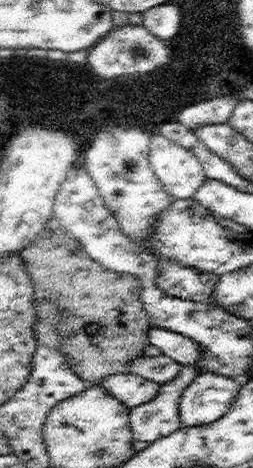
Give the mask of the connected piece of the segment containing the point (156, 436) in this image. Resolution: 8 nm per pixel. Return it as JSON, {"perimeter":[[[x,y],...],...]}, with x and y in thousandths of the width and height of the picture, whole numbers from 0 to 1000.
{"perimeter":[[[727,778],[723,797],[692,816],[644,823],[628,850],[522,874],[518,904],[538,942],[597,949],[628,944],[731,910],[715,889],[715,861],[727,840],[787,803],[783,786]]]}

